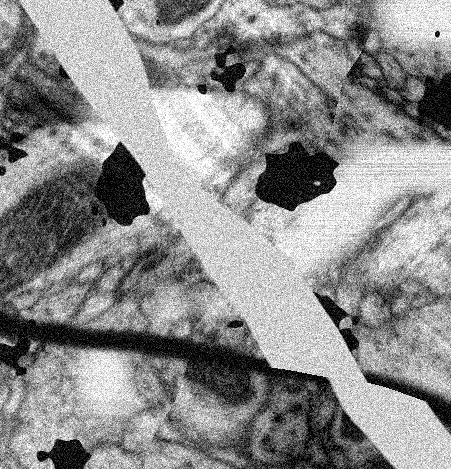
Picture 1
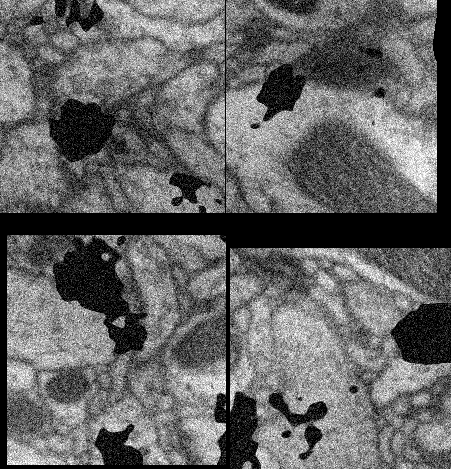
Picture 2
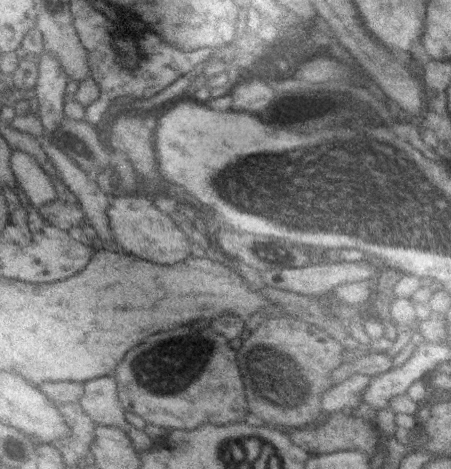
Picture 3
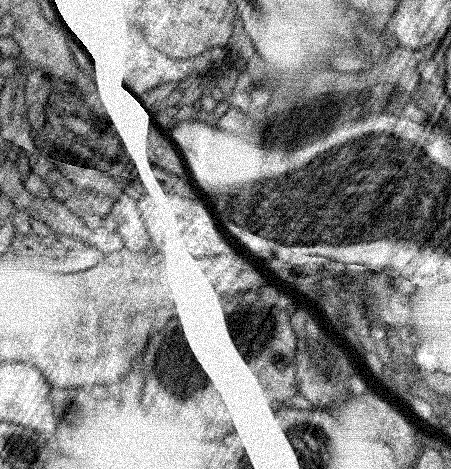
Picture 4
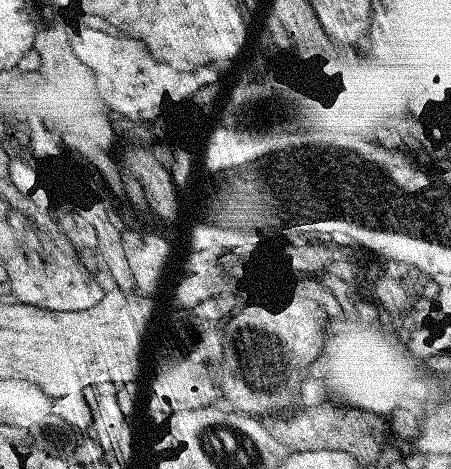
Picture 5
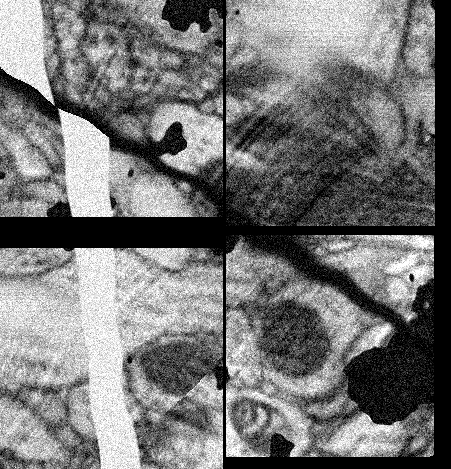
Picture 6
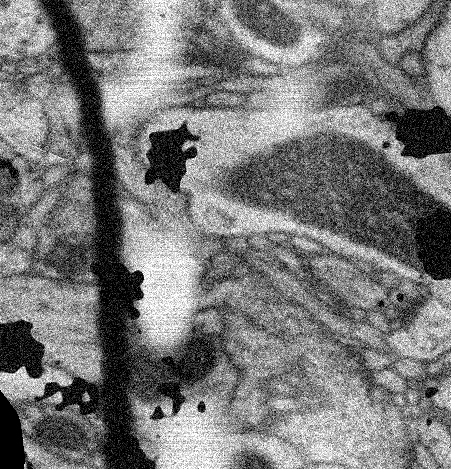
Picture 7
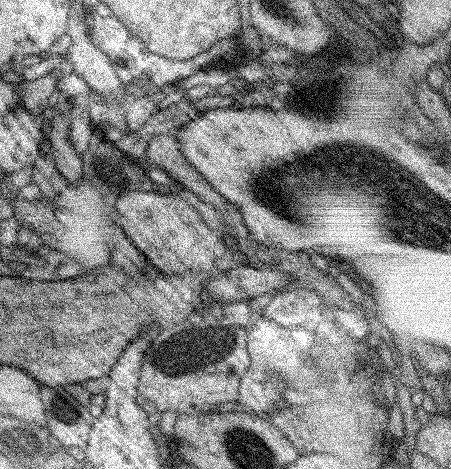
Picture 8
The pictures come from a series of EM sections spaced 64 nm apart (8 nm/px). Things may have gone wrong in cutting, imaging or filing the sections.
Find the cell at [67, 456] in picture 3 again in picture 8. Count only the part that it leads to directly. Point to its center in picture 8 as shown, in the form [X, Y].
[68, 408]

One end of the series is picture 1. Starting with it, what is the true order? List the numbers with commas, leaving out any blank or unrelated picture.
1, 2, 7, 8, 4, 5, 3, 6

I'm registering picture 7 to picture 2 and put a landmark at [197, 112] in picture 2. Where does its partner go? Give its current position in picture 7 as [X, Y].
[139, 132]

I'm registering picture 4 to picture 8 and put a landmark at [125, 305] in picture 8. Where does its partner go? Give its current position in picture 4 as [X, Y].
[131, 293]

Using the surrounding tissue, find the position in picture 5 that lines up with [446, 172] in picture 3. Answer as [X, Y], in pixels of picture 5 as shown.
[411, 172]

